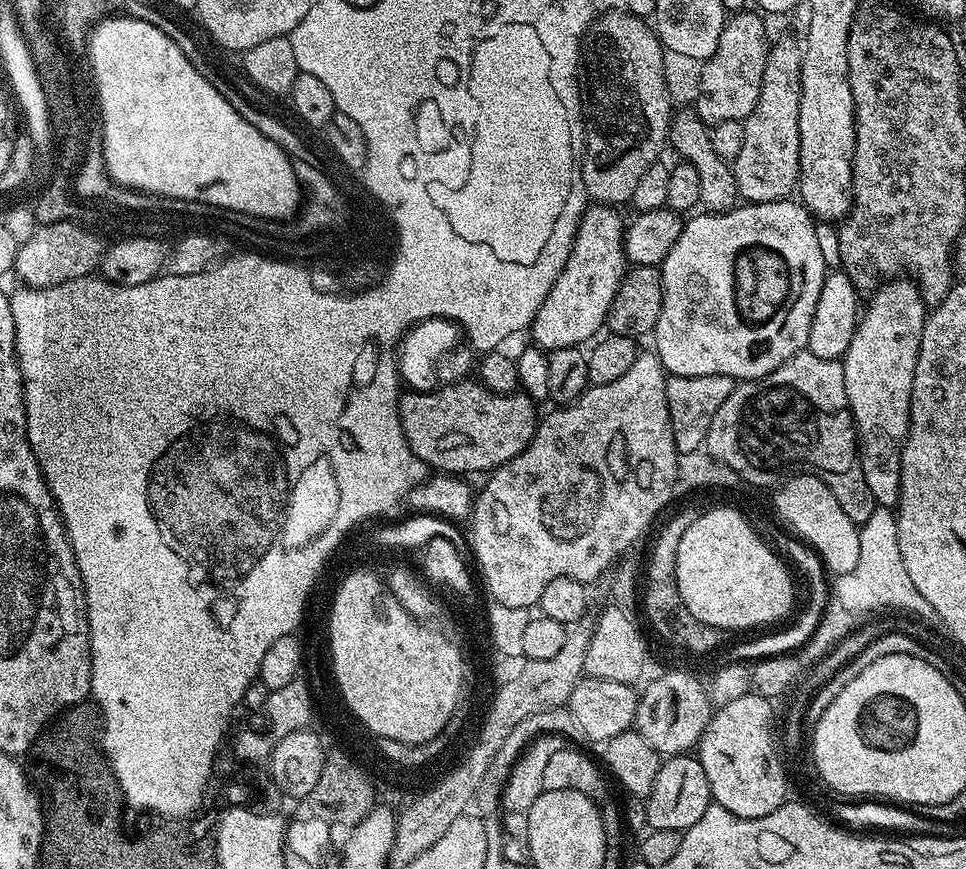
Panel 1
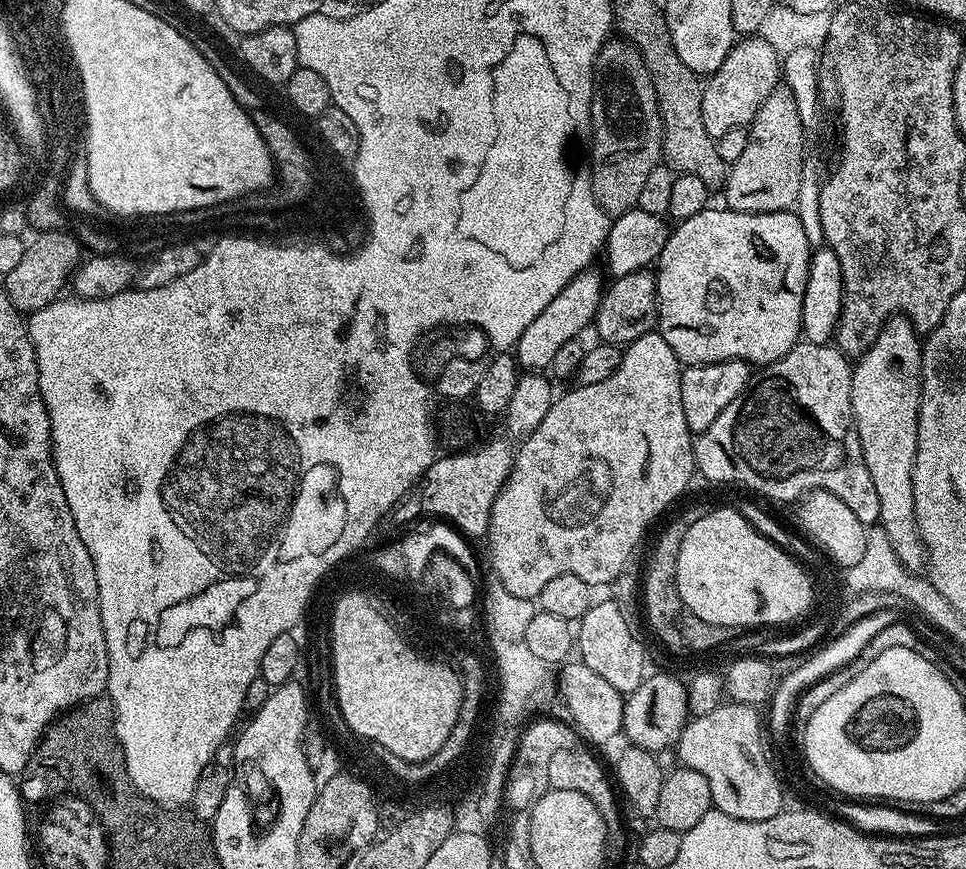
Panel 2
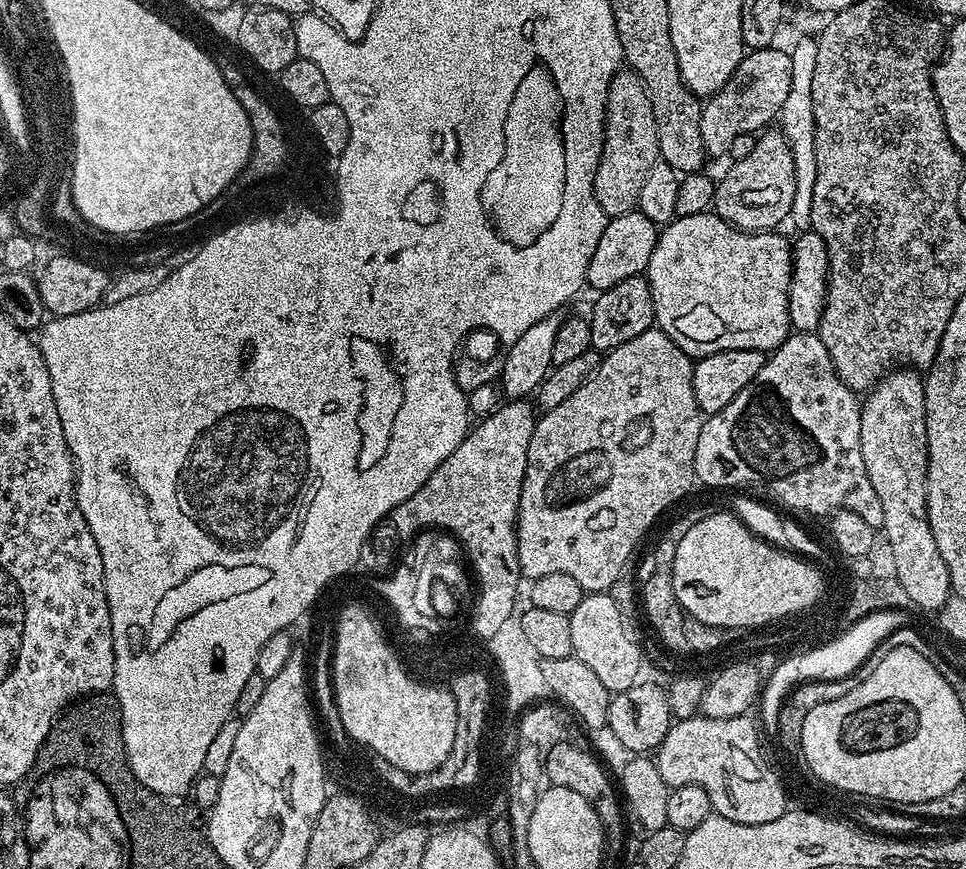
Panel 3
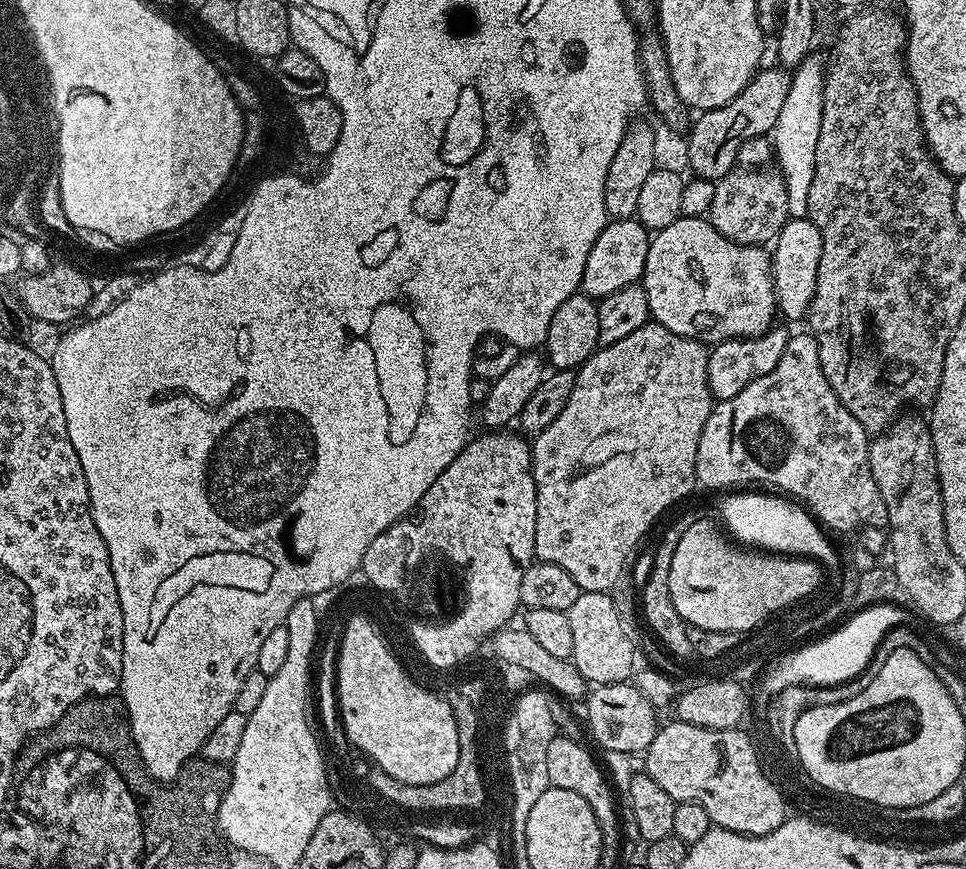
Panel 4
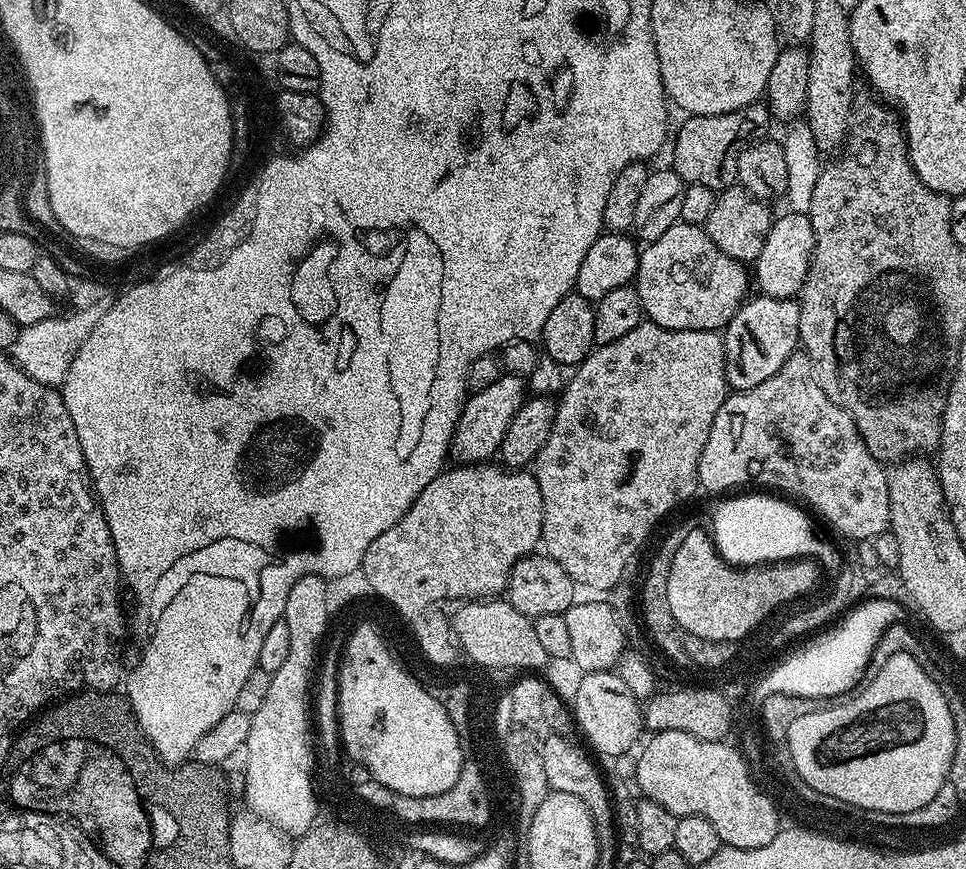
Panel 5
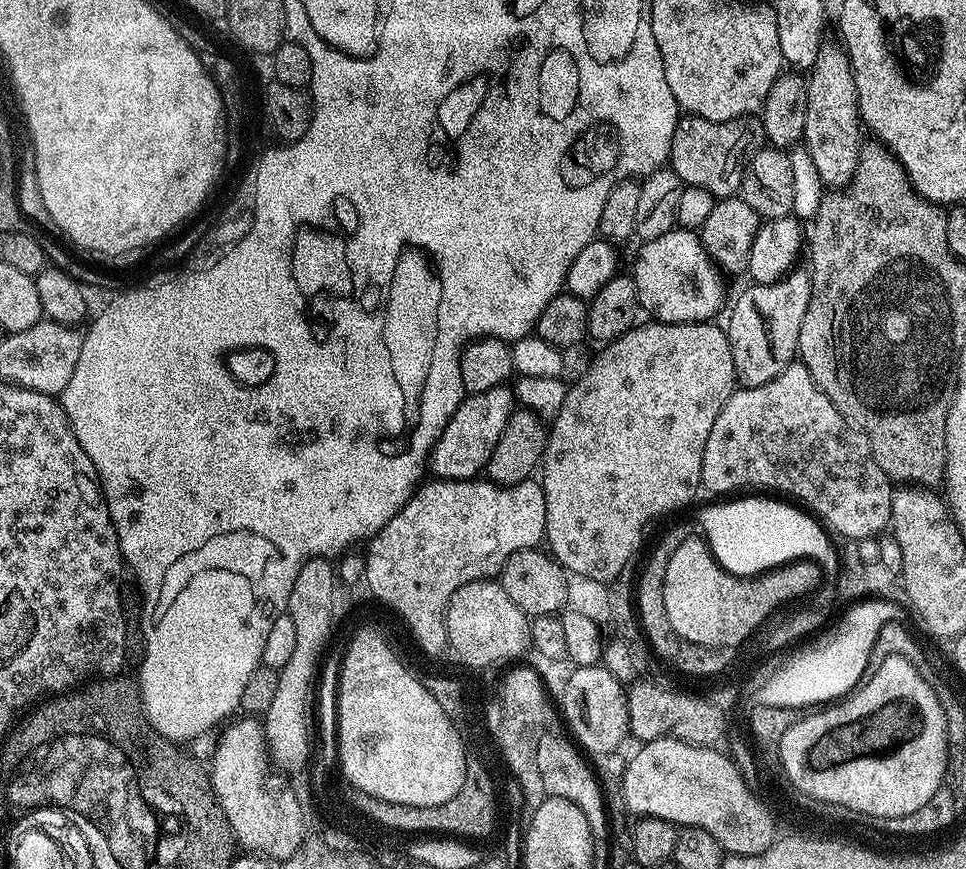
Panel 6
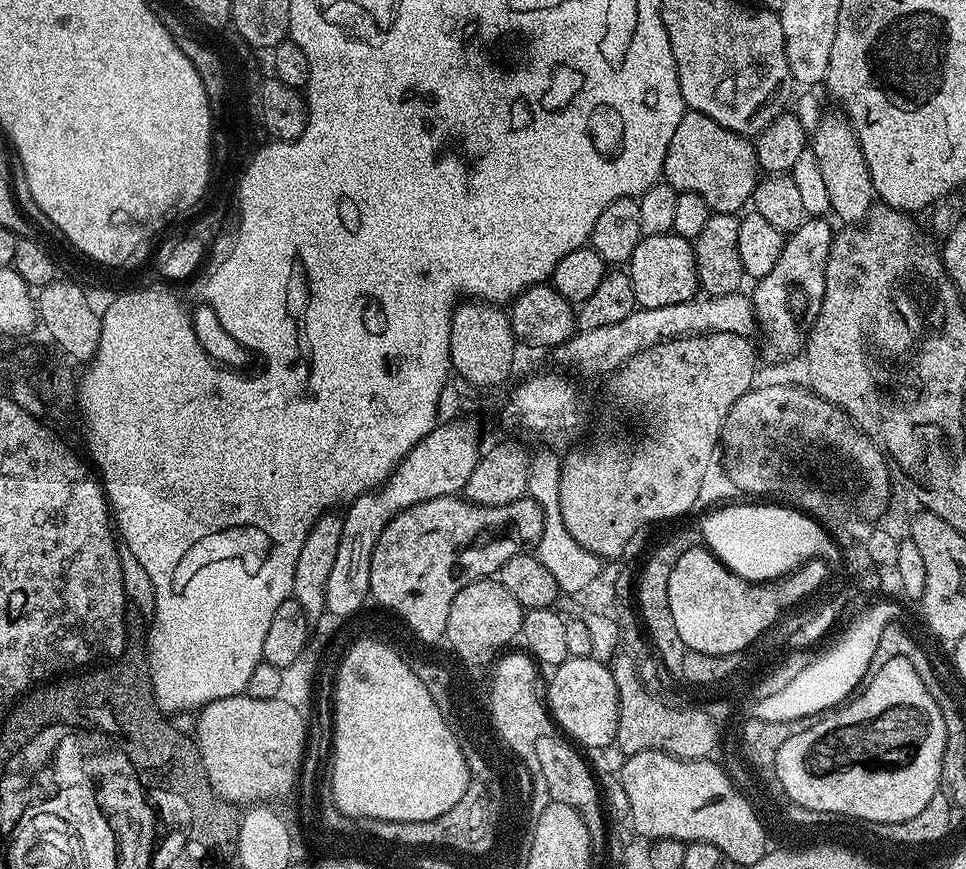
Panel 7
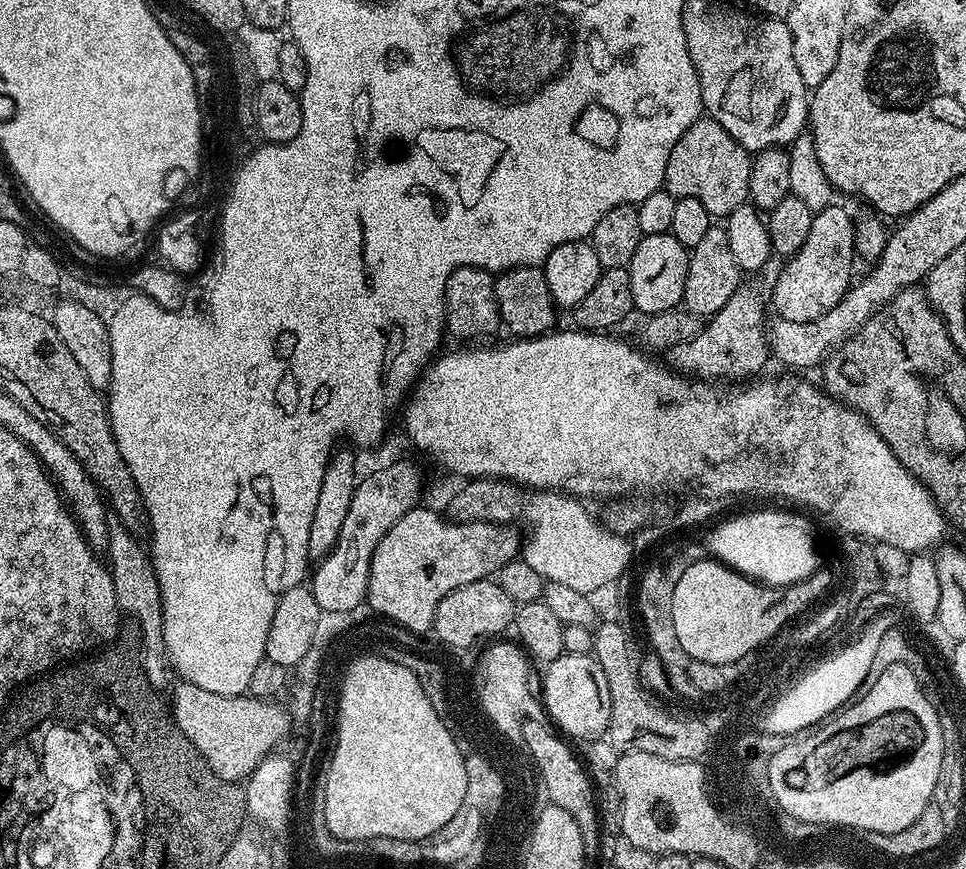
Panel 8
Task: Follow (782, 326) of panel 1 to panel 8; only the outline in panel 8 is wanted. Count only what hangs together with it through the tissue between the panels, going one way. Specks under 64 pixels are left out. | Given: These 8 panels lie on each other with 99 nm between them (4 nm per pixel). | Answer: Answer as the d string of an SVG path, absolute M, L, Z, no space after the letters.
M671 234L641 235L638 250L628 264L632 307L637 313L644 312L645 317L657 316L660 312L671 312L684 299L686 274L688 273L689 249L678 242Z

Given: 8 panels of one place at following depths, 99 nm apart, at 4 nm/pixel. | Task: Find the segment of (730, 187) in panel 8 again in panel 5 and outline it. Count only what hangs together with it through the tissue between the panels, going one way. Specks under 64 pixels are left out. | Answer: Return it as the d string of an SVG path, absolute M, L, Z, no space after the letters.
M757 102L742 110L721 116L688 116L680 129L675 129L670 167L684 179L685 185L710 186L714 190L733 187L736 178L736 153L769 135L770 113L767 103Z

